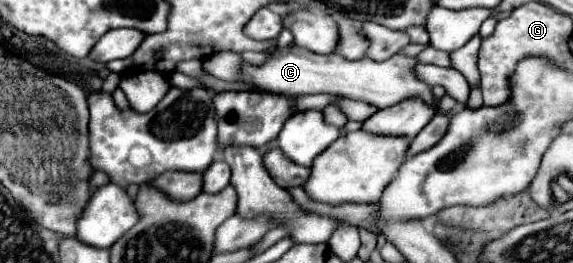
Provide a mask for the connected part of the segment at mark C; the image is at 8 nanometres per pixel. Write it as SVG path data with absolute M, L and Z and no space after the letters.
M292 47L292 49L276 49L274 55L260 67L254 67L250 63L244 63L244 79L246 83L252 83L260 89L272 91L272 93L286 93L286 95L304 95L304 93L330 93L340 95L346 99L356 99L370 103L378 109L392 107L404 99L422 99L424 103L438 109L438 99L434 97L428 83L416 77L414 57L404 55L392 55L386 61L372 61L372 59L358 59L350 61L342 55L318 55L304 47Z

